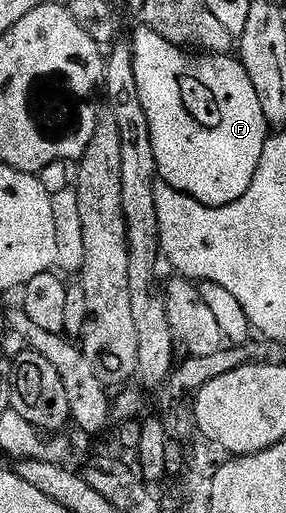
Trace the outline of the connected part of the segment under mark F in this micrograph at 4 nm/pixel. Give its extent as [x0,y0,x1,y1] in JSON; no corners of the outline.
[129,26,269,208]

